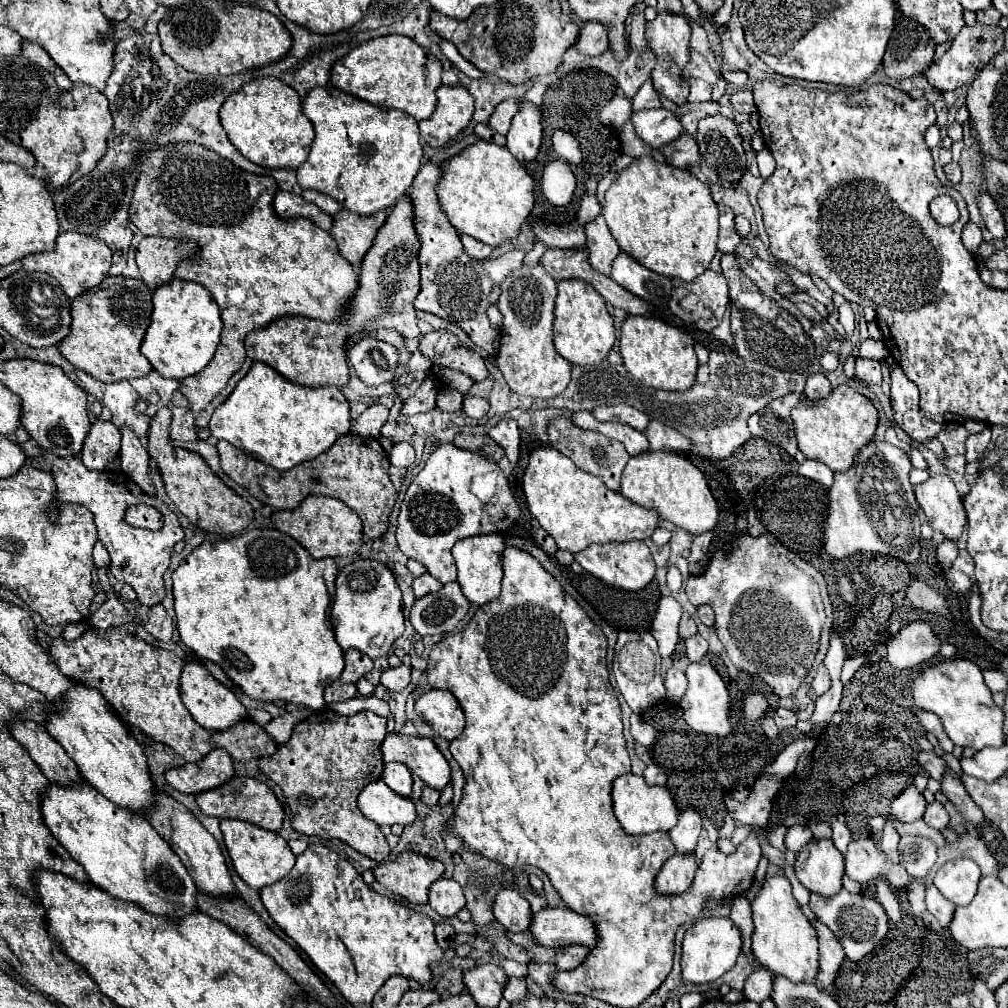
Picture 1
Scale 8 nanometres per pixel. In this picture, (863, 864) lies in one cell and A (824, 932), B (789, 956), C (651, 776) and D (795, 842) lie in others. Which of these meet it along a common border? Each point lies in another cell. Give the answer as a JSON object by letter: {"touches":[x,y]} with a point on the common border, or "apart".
{"A":"apart","B":"apart","C":"apart","D":"apart"}

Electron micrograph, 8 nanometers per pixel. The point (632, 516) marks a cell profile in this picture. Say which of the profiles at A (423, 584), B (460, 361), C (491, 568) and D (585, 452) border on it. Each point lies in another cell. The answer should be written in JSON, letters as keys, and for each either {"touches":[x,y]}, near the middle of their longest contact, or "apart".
{"A":"apart","B":"apart","C":"apart","D":{"touches":[584,469]}}

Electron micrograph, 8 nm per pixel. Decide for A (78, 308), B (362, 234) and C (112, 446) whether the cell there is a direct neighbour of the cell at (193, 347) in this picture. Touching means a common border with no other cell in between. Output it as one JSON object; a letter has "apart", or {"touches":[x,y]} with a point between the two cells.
{"A":{"touches":[145,332]},"B":"apart","C":"apart"}

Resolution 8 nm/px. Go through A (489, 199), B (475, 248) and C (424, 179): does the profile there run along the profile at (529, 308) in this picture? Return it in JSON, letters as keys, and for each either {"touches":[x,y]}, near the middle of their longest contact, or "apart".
{"A":"apart","B":"apart","C":{"touches":[504,279]}}

